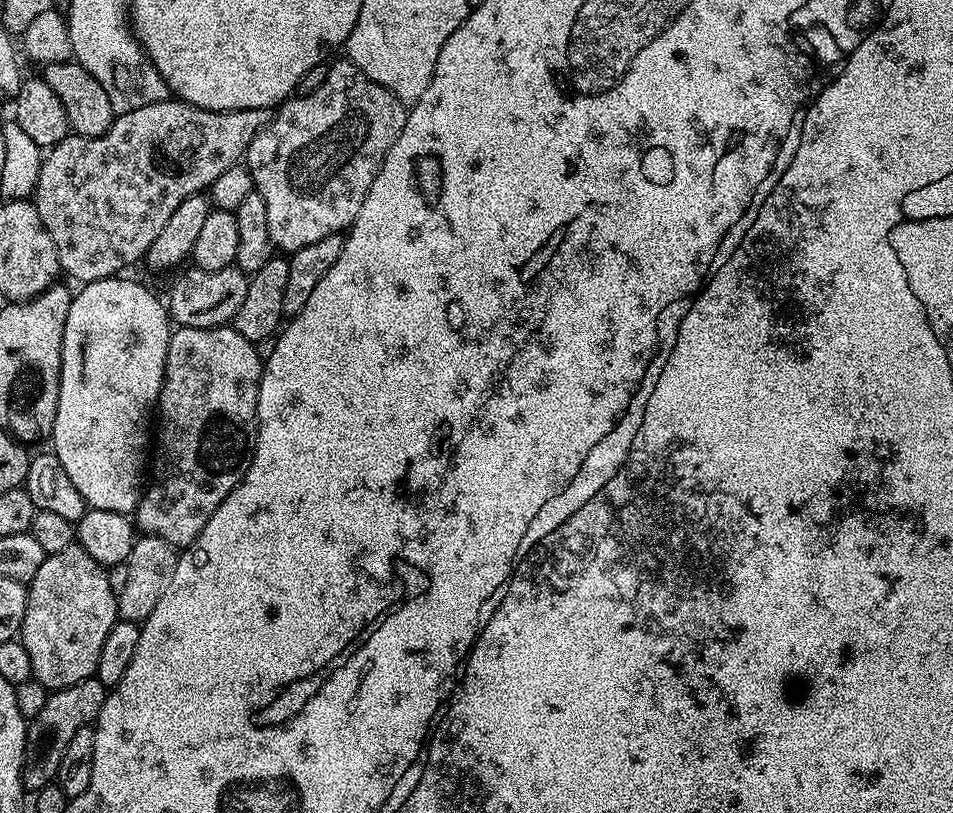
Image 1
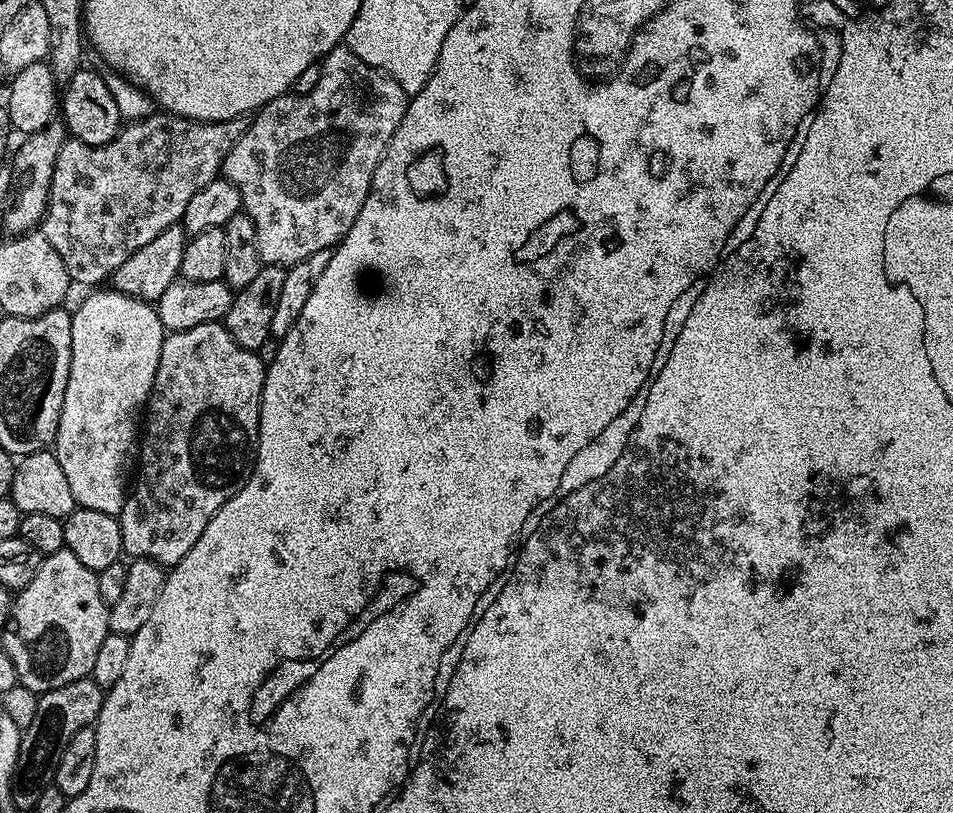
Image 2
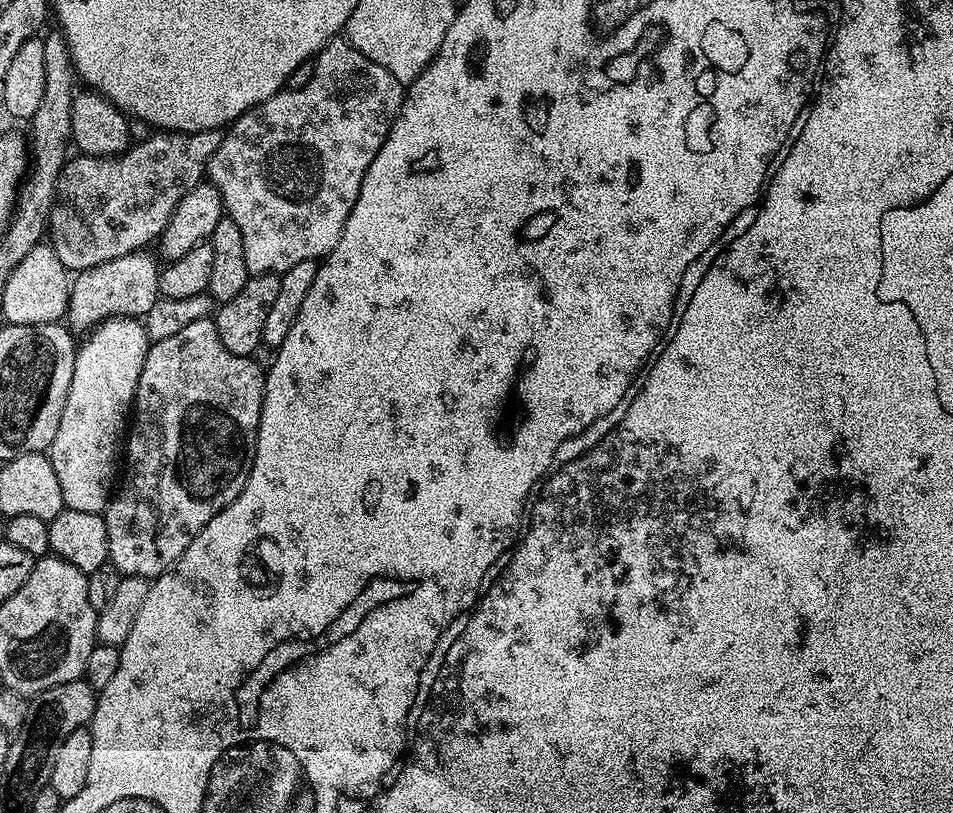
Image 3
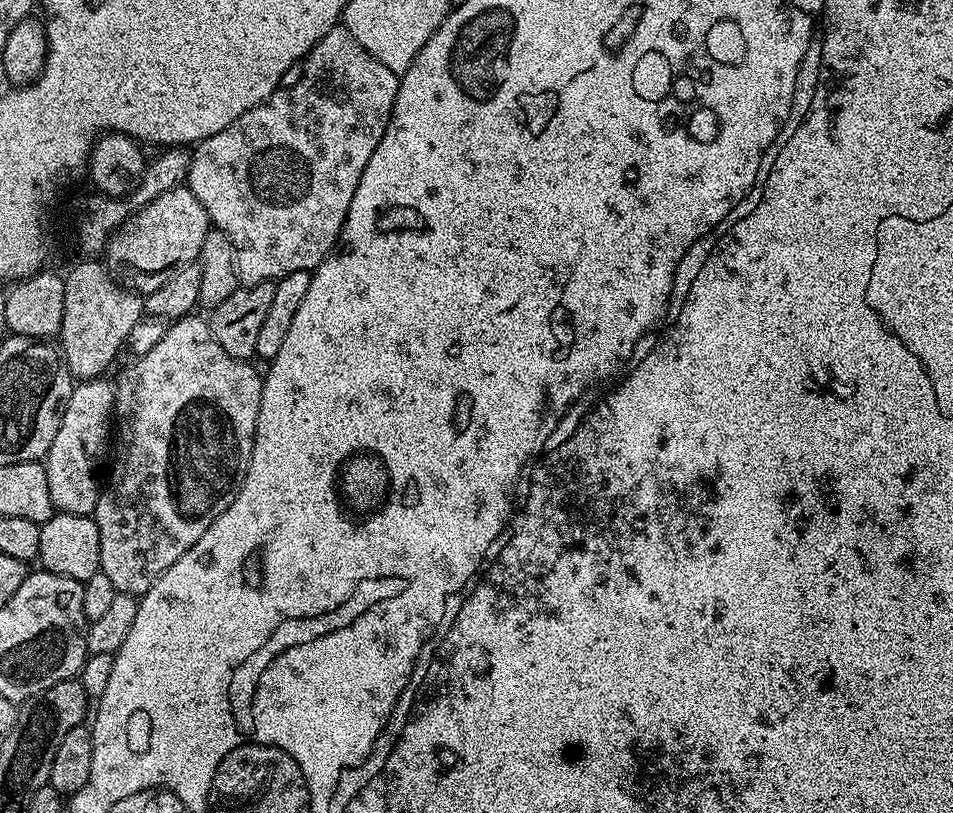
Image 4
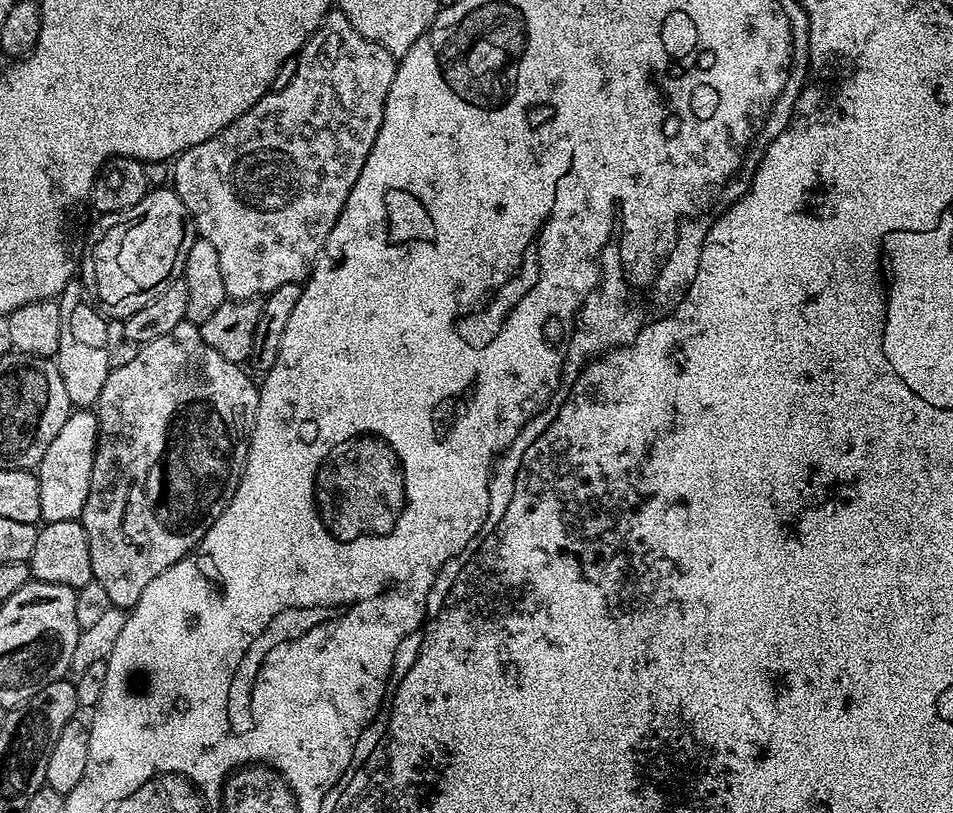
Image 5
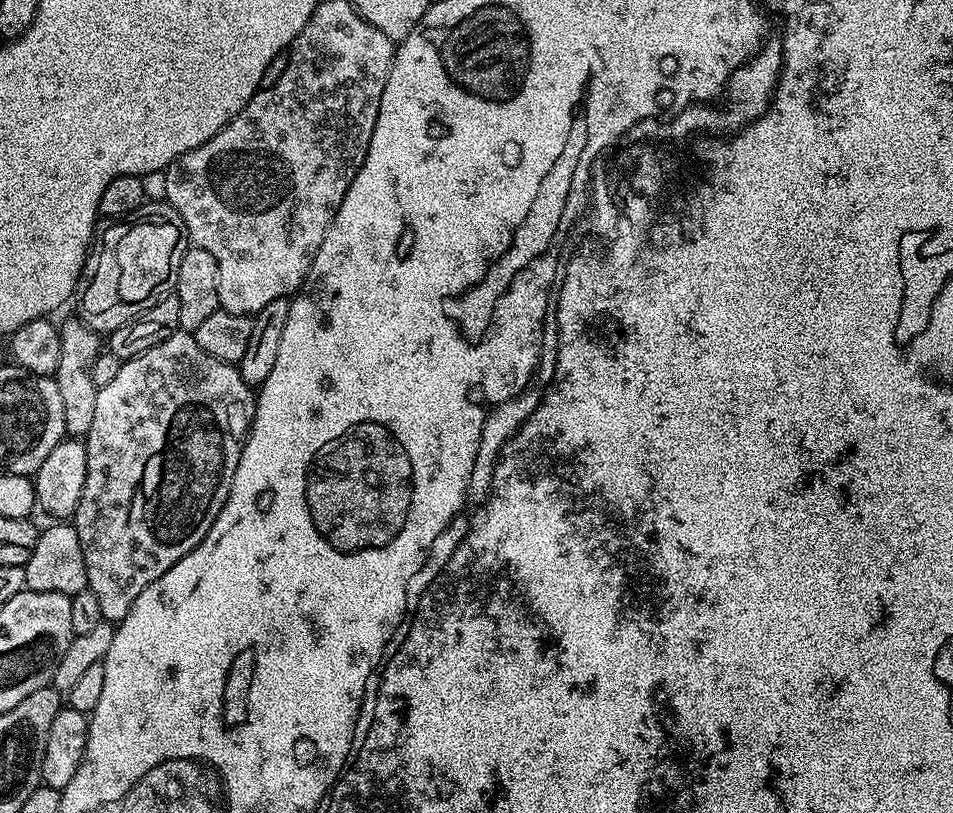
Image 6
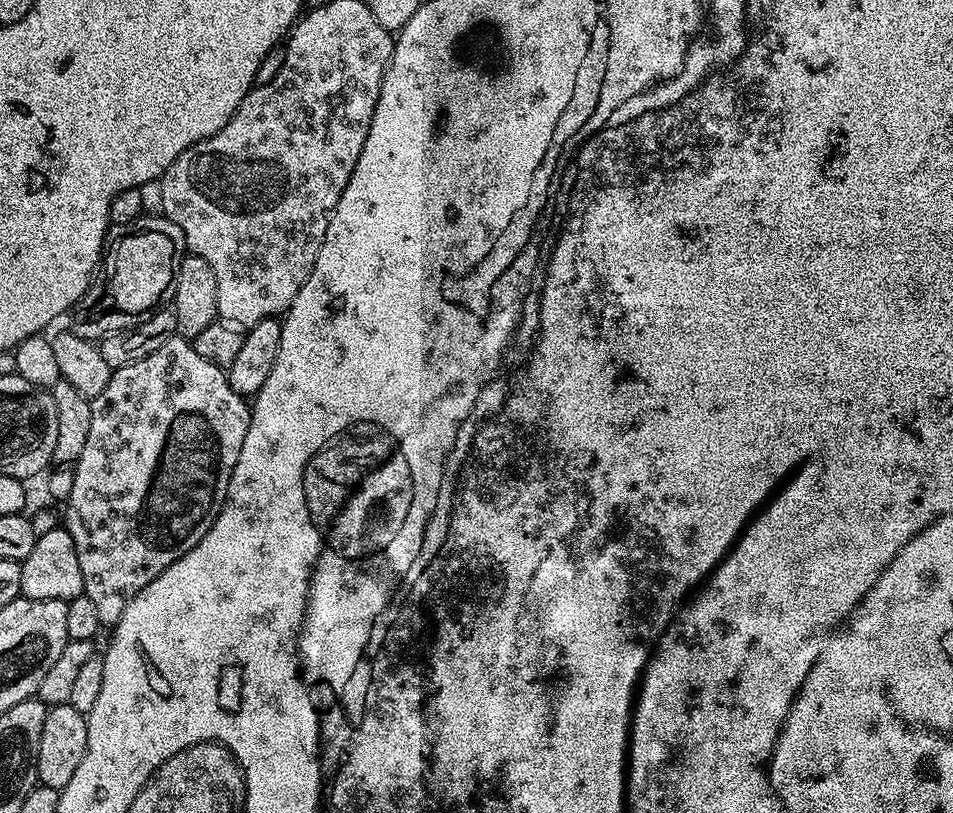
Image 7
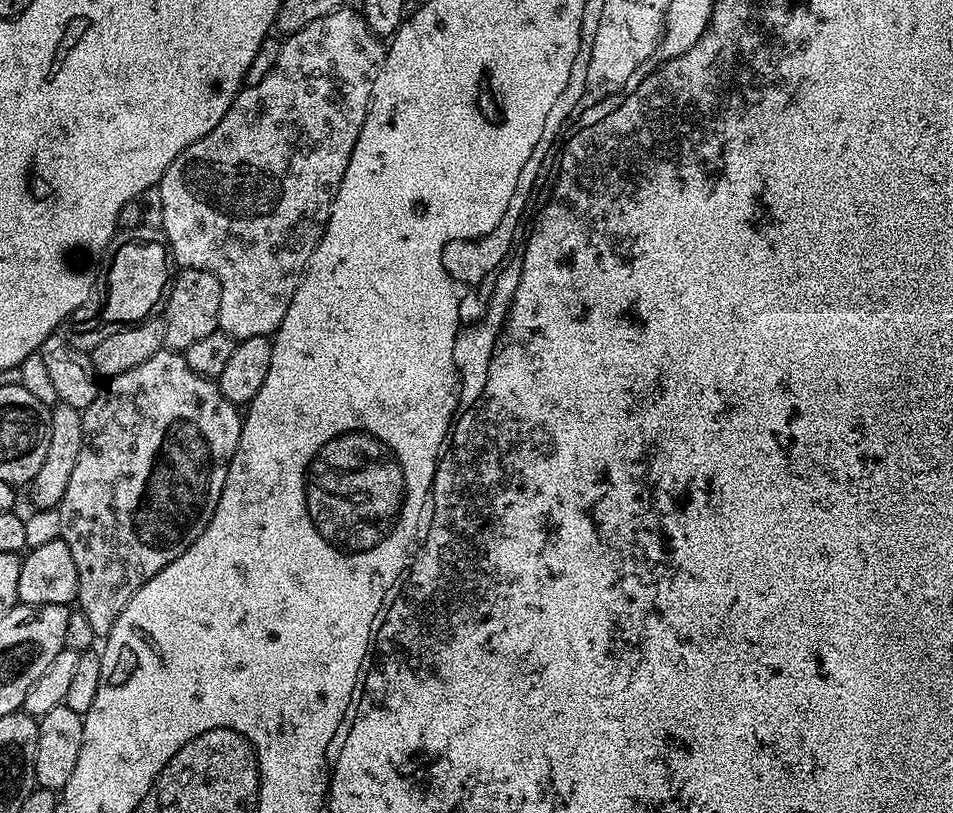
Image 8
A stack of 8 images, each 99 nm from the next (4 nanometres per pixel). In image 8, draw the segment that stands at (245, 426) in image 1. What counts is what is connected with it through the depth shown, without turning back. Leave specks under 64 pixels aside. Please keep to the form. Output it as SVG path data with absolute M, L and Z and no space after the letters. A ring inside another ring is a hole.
M162 350L154 354L154 358L146 358L142 366L134 366L134 370L126 370L126 374L111 377L101 387L94 402L90 402L90 406L83 409L82 451L79 452L78 462L70 473L70 482L66 486L66 494L62 494L62 502L58 505L58 511L62 518L60 539L66 542L66 546L70 546L70 554L74 557L74 567L78 570L76 604L78 610L86 614L86 619L90 622L97 638L107 638L110 630L114 630L114 622L118 622L122 610L126 610L130 598L134 598L137 590L147 580L154 578L154 574L170 566L170 562L174 562L174 558L184 553L198 538L198 534L206 530L212 517L212 509L218 506L218 498L222 494L228 468L232 465L232 459L240 441L241 423L242 416L237 405L231 404L220 393L219 383L194 374L194 370L186 366L186 358L183 354L176 350Z

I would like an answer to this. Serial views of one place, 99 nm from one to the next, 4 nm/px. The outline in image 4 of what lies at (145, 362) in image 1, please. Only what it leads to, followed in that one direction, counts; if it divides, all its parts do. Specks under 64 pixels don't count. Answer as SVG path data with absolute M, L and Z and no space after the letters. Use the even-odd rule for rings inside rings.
M104 378L85 380L73 387L60 419L58 434L54 434L54 442L43 461L50 482L53 509L79 516L92 516L95 513L101 489L101 485L96 484L96 467L100 464L100 447L104 439L110 436L115 403L113 385L109 381L107 384Z

